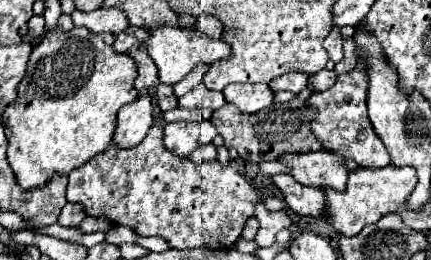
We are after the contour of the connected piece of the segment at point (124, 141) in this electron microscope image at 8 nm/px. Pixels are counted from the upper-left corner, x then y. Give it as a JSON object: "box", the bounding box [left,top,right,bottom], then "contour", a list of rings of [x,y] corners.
{"box":[114,93,152,147],"contour":[[[146,93],[118,111],[118,127],[114,133],[114,143],[118,147],[134,147],[146,137],[150,127],[152,127],[152,97],[150,93]]]}

